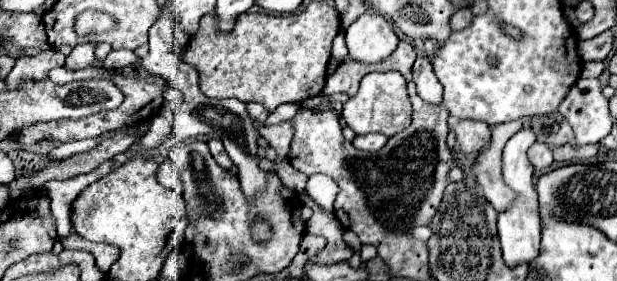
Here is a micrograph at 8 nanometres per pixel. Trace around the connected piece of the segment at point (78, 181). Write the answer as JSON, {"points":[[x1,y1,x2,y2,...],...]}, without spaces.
{"points":[[106,160,100,168,96,168,90,174,74,176,74,178,62,180,62,182,46,182,46,186,42,186,42,190,46,190,46,194,50,194,50,198,52,198,50,208,52,208,54,220,56,220,58,238,70,234,70,204,74,202,74,196,78,196,88,184,106,176,110,170,112,170,112,160]]}

